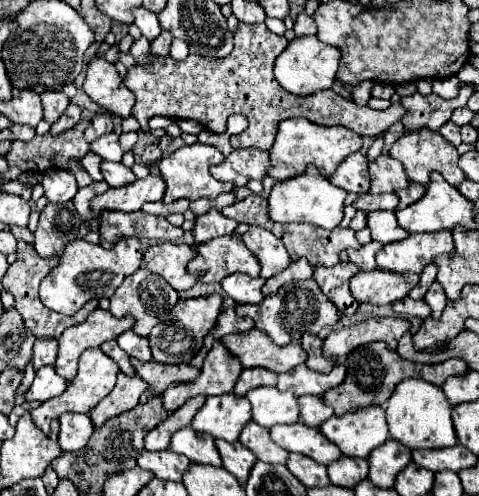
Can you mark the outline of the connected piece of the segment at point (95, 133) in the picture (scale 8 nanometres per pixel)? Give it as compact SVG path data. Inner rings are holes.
M100 114L100 116L94 116L92 122L90 122L90 128L86 130L84 138L88 140L88 144L92 144L96 138L100 138L102 134L108 134L114 130L114 124L112 124L112 118L110 114Z

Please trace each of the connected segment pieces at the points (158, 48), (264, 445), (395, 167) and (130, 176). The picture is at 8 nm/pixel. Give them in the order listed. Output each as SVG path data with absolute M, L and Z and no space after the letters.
M162 30L162 34L152 40L152 54L158 58L168 58L170 56L170 44L172 44L172 36L168 36L168 32Z
M248 422L240 434L240 442L254 452L258 460L268 464L286 464L288 452L284 452L272 438L266 428L260 428L256 422Z
M380 156L376 162L370 162L370 190L372 194L396 192L408 188L408 178L398 160L390 156Z
M102 162L102 174L104 180L112 186L112 188L120 188L120 186L128 186L136 180L134 172L130 168L126 168L120 162Z

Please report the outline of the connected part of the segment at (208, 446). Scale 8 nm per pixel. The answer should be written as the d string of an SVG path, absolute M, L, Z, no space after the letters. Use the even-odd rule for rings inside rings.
M192 426L182 428L180 432L176 432L172 436L170 450L176 452L176 454L186 456L194 464L222 466L222 460L220 460L220 454L216 450L216 444L214 444L212 436L204 436L200 432L196 434Z

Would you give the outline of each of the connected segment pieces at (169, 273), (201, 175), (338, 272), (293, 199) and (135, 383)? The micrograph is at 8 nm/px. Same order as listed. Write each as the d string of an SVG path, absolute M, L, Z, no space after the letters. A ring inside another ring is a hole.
M160 242L150 246L144 252L144 264L150 272L162 276L174 290L188 290L192 288L200 276L186 272L188 262L197 254L194 247L188 244L174 244L174 242Z
M192 144L192 146L182 146L178 150L174 150L170 156L162 158L158 162L160 174L166 182L166 194L162 198L164 204L170 204L174 200L180 198L188 198L188 200L198 200L198 198L208 198L208 200L216 200L218 194L222 192L230 192L234 186L228 182L216 182L210 174L210 166L212 164L220 164L224 160L224 154L208 144Z
M340 262L332 268L314 268L314 280L322 294L338 308L340 314L348 318L352 318L358 310L358 302L348 290L348 282L354 274L358 274L358 268L352 262Z
M308 168L302 176L278 182L272 188L268 198L268 216L272 222L308 222L326 230L334 230L344 218L344 198L346 192L342 188L336 188L328 178L320 176L318 168Z
M118 374L118 382L114 386L114 392L110 392L92 412L90 418L94 422L96 428L100 428L106 420L128 412L132 408L136 408L138 398L142 396L142 392L148 388L148 384L144 384L144 380L140 380L138 376L130 378L126 374Z

